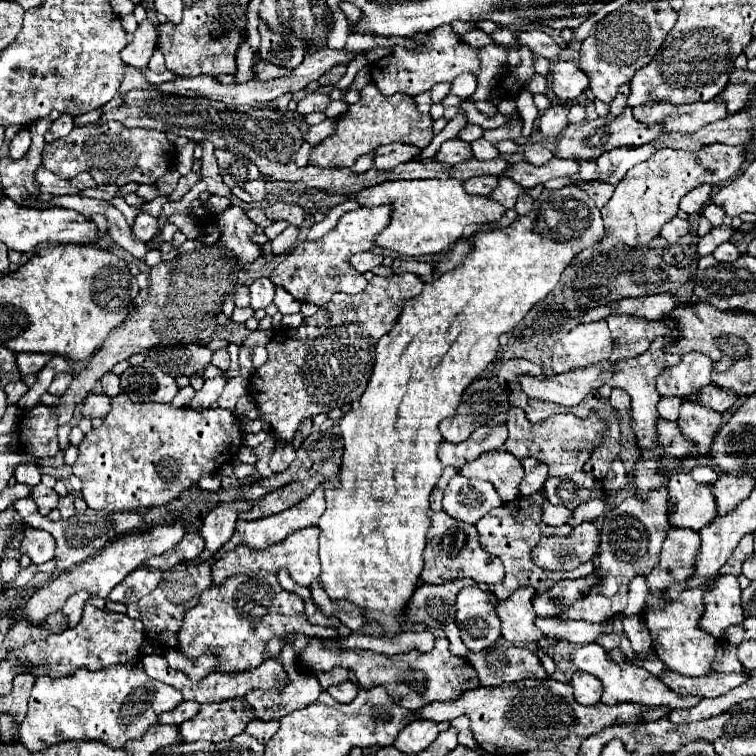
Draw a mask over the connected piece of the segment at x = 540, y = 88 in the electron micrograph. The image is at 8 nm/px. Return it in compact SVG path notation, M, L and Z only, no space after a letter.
M534 74L524 88L526 88L528 92L532 92L532 94L536 94L536 92L544 94L544 92L546 92L546 78L540 76L540 74Z

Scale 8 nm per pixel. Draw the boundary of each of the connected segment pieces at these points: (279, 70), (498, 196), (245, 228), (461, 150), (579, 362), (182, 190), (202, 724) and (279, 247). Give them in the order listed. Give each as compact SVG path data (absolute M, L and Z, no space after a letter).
M258 62L256 64L256 78L258 80L272 80L272 78L280 78L280 76L288 76L290 70L282 68L282 66L274 66L270 62Z
M498 178L498 186L488 194L494 202L498 202L498 204L502 204L504 208L514 208L514 202L516 202L516 198L520 196L520 194L524 194L524 190L522 190L522 186L518 186L516 182L512 182L510 178Z
M230 206L222 214L218 214L216 226L222 230L222 246L238 256L238 264L242 268L254 264L260 258L262 246L250 240L252 232L256 230L256 224L244 214L242 208Z
M454 138L454 140L446 140L446 142L440 146L440 150L436 152L436 162L448 164L448 166L460 164L460 162L470 160L470 158L474 158L470 144L460 142L458 138Z
M606 320L580 324L552 348L552 370L554 374L564 374L568 370L594 366L608 360L610 350L612 342Z
M190 174L190 176L184 176L184 178L180 178L180 182L178 182L178 188L170 194L170 202L178 202L178 200L182 200L182 196L186 194L186 192L190 191L190 188L196 184L200 180L200 174Z
M240 696L218 704L204 704L196 718L180 726L180 734L184 742L224 742L240 734L252 718L254 714L248 702L244 702L244 696Z
M288 226L274 242L272 242L272 254L274 256L278 256L278 254L284 254L284 252L288 252L294 244L296 244L296 240L298 240L298 236L300 236L300 230L298 228L292 228L292 226Z

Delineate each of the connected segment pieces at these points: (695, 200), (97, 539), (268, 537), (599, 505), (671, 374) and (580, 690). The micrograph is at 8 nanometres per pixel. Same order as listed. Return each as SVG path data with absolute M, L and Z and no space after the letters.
M702 184L700 188L688 192L682 202L680 202L680 210L684 210L686 214L696 214L700 212L700 208L706 204L706 200L710 198L710 186Z
M28 496L28 498L22 498L22 500L16 500L14 502L18 514L24 518L26 526L30 528L40 528L40 530L46 530L54 536L56 540L56 568L58 570L68 570L80 562L84 562L86 558L94 556L96 552L100 552L106 544L114 542L116 538L124 536L124 534L130 534L132 530L144 526L144 520L138 512L118 512L118 514L76 514L74 516L74 522L68 522L64 518L52 522L44 516L40 516L40 512L36 510L36 502Z
M322 484L302 502L298 502L296 506L274 514L274 516L266 516L254 522L238 522L236 532L242 534L244 538L244 546L260 550L260 548L268 548L280 540L284 540L286 536L290 536L296 530L308 528L318 524L318 518L324 514L326 510L325 501L325 485Z
M592 498L592 500L580 504L580 506L574 510L566 524L570 524L570 526L578 526L578 524L582 524L582 522L594 522L596 518L600 518L600 516L604 514L606 506L608 506L606 500Z
M690 352L684 354L676 366L664 370L656 378L656 390L660 396L688 398L710 384L710 372L712 360L700 352Z
M574 672L572 680L570 680L572 688L574 688L574 698L578 704L584 706L592 706L600 702L600 696L604 692L604 688L600 686L600 680L592 674L584 674L584 672Z

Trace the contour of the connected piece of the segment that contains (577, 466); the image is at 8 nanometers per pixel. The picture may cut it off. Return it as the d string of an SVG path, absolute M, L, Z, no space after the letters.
M512 408L508 412L508 440L504 444L504 450L514 454L516 458L532 456L548 466L550 476L568 476L572 472L582 470L582 466L588 462L588 456L592 456L592 450L600 446L600 438L604 436L604 430L608 428L608 422L600 418L598 414L588 414L588 418L576 418L574 414L552 414L550 418L534 424L528 420L522 408Z

